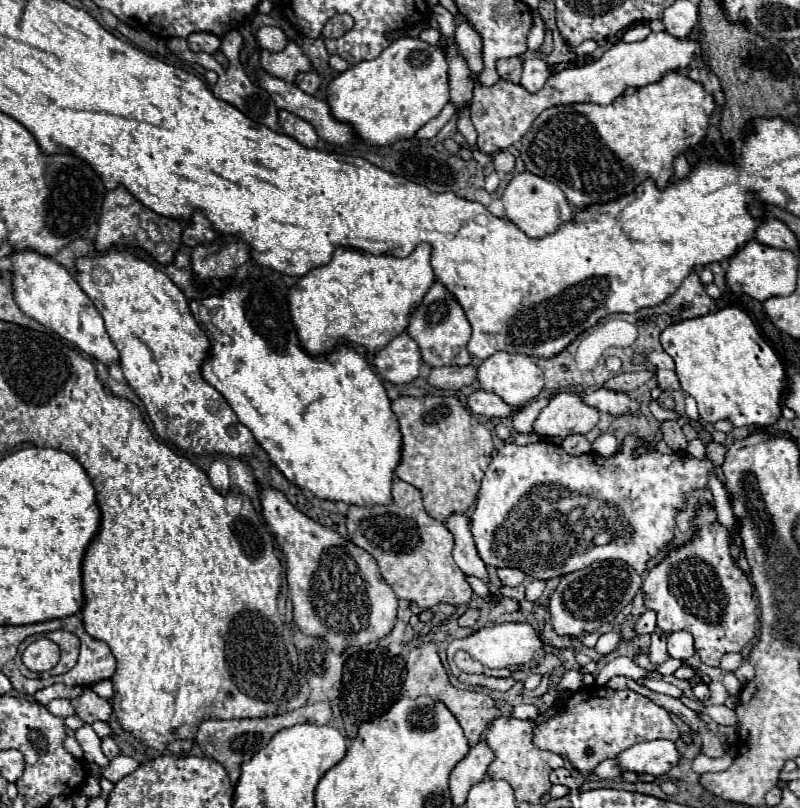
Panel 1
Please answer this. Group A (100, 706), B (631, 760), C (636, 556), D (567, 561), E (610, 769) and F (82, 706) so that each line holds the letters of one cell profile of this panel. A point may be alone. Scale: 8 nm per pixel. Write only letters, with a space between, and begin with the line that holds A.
A F
B
C D
E

